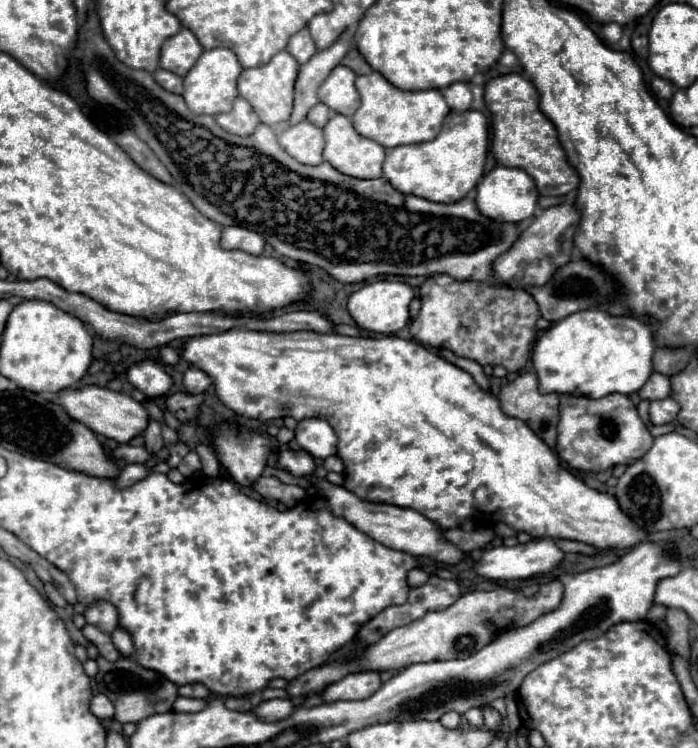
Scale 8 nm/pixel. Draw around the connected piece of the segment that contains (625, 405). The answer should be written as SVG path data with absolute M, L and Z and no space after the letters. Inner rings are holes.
M608 394L600 400L586 396L560 396L560 422L558 422L558 444L556 452L572 468L584 472L600 472L618 464L636 462L652 446L652 434L646 424L640 420L638 410L630 396Z

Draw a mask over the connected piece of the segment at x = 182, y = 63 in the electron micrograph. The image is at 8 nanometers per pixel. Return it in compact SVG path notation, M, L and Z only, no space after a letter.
M182 28L176 36L168 38L162 44L160 68L170 70L178 76L186 76L202 52L204 48L196 40L196 36L188 28Z

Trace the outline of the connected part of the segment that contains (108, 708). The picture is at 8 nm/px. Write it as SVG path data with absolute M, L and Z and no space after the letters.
M96 694L90 700L90 712L100 720L110 720L114 716L114 704L104 694Z

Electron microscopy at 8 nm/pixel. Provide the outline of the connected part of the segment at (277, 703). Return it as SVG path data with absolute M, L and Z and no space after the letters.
M284 698L284 700L268 700L268 702L262 702L258 708L256 708L256 716L264 722L276 722L276 720L284 720L292 714L294 710L294 704Z

